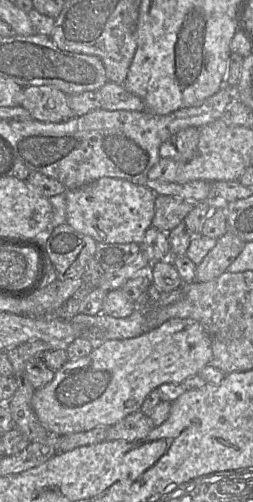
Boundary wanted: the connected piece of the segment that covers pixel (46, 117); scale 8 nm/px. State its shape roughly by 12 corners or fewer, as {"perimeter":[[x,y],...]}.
{"perimeter":[[54,86],[23,88],[21,106],[37,121],[75,117]]}

